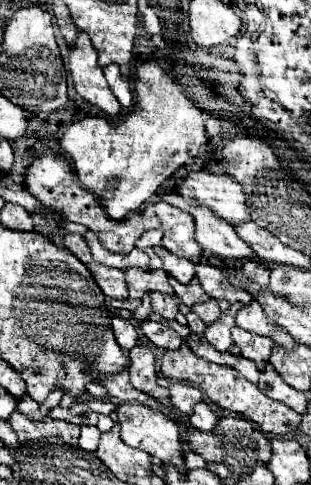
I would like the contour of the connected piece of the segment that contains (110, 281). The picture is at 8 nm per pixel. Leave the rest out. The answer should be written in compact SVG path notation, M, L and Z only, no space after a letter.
M87 263L97 285L101 287L101 291L116 300L126 300L129 297L127 291L127 281L125 281L125 271L121 269L113 269L113 267L105 267L101 263Z

